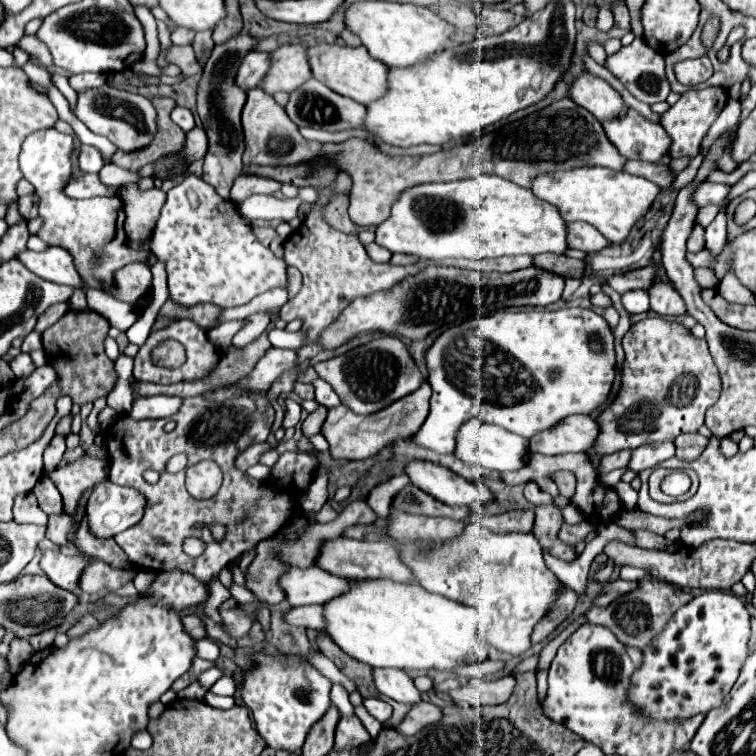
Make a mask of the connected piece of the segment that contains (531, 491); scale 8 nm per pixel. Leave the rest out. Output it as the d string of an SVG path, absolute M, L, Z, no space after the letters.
M533 482L525 484L525 498L527 498L527 500L533 504L533 506L553 502L553 498L551 498L547 492L543 492L543 490L541 490L537 484L533 484Z

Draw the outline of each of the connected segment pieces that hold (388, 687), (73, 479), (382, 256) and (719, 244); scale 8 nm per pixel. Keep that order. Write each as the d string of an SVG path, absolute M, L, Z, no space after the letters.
M373 668L373 684L377 686L379 692L397 702L407 702L407 704L421 702L421 692L415 688L411 676L405 670Z
M83 454L79 460L67 466L59 466L53 472L47 472L47 476L55 482L57 490L61 492L65 502L65 512L73 514L79 502L79 496L87 488L91 488L97 480L107 478L107 462L95 460L89 454Z
M367 244L367 254L375 260L375 262L389 262L391 260L391 252L387 248L381 248L379 244Z
M721 210L717 214L717 218L709 224L707 234L705 234L705 250L711 252L713 258L717 258L725 246L725 210Z

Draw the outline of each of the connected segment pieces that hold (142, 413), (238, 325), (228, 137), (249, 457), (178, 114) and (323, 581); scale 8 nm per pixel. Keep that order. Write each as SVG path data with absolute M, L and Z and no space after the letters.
M147 396L133 402L131 412L127 414L133 420L143 418L169 418L173 416L183 404L183 398L179 396Z
M231 320L231 322L223 322L219 326L215 326L213 330L207 332L209 342L217 348L217 350L227 350L231 346L231 338L247 324L247 320Z
M237 36L221 46L215 46L209 62L203 68L203 76L201 76L199 88L197 88L197 114L203 122L203 128L209 138L209 150L205 154L201 178L207 184L211 184L217 190L217 194L223 198L229 198L229 190L231 190L235 178L243 170L241 156L243 156L243 148L245 148L243 128L241 128L241 110L247 100L247 92L235 84L233 76L241 64L241 58L247 52L251 52L251 48L255 44L257 44L257 40L251 36Z
M265 442L253 444L253 446L245 448L245 452L239 452L239 466L237 466L237 468L239 468L239 470L247 470L249 466L257 464L259 458L261 458L261 454L267 452L267 450L269 450L269 446L267 446Z
M175 106L173 112L171 112L171 120L183 130L183 132L189 132L193 126L195 126L195 120L193 120L193 114L183 108L183 106Z
M319 566L313 568L289 568L281 580L281 590L291 606L325 604L333 596L343 594L349 588L345 578L333 576Z

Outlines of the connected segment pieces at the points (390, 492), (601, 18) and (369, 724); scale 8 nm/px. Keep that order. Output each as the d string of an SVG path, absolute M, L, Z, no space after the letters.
M397 474L397 476L393 476L393 480L385 480L385 484L377 484L377 486L371 488L371 492L367 496L367 502L377 512L379 518L389 516L391 500L405 484L409 484L407 474Z
M599 8L595 28L599 28L599 30L607 32L611 26L613 26L613 14L611 14L611 10L609 10L609 8Z
M359 706L357 710L355 710L355 714L357 714L357 718L363 722L363 726L367 728L367 732L371 734L371 738L375 738L379 732L381 732L381 728L383 728L383 724L381 722L377 722L363 706Z

